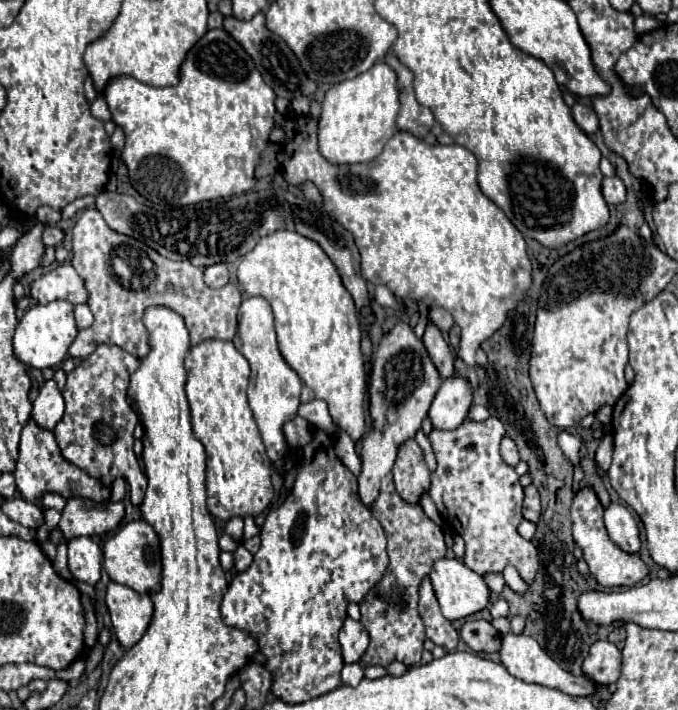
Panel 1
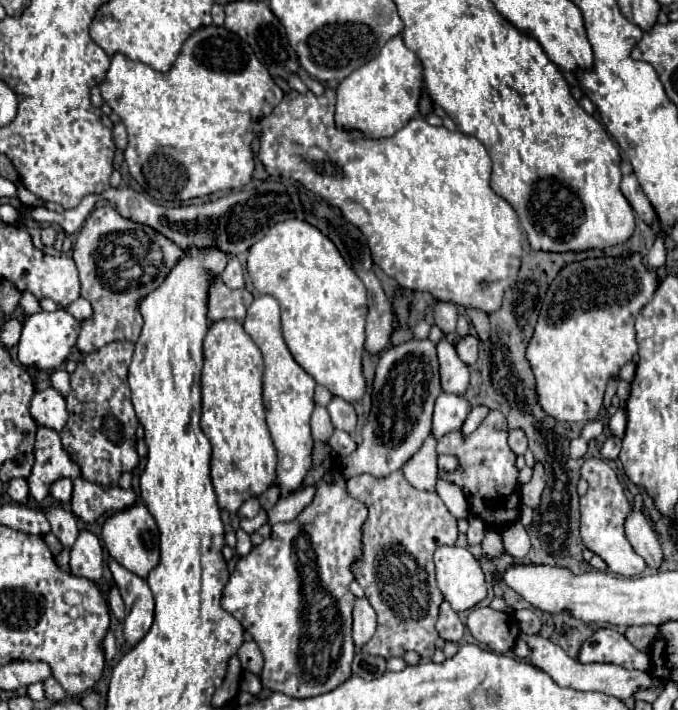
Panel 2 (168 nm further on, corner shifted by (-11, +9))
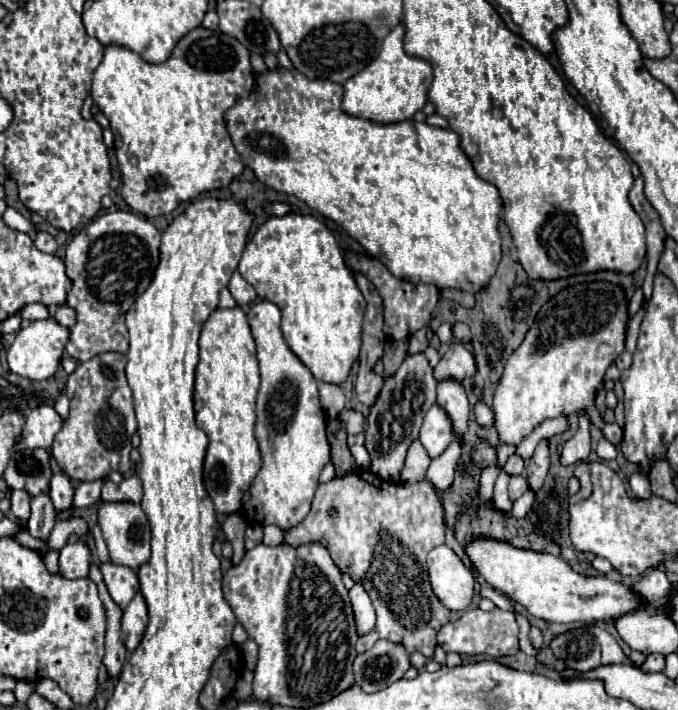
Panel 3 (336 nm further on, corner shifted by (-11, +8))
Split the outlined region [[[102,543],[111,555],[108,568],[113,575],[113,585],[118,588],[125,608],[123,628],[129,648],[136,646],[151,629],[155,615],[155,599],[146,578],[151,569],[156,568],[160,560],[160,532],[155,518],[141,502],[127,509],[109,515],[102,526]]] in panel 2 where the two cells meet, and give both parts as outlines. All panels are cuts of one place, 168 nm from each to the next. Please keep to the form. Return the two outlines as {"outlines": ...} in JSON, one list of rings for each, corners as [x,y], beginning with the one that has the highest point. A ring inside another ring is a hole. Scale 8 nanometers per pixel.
{"outlines":[[[[141,502],[127,509],[109,515],[102,526],[102,543],[123,568],[146,579],[151,569],[156,568],[160,560],[160,532],[155,518]]],[[[109,559],[108,568],[113,575],[113,585],[118,588],[125,608],[123,628],[129,648],[136,646],[151,629],[155,615],[155,599],[146,579],[123,568],[115,559]]]]}

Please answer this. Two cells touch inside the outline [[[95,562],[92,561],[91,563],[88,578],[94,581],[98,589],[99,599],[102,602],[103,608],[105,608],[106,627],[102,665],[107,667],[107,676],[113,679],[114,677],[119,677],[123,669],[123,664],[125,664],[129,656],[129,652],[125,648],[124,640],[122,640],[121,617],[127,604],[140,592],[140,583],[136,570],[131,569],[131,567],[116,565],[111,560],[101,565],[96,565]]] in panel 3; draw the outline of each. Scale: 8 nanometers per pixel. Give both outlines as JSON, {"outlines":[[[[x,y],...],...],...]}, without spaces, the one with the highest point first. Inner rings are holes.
{"outlines":[[[[109,560],[108,563],[100,565],[100,571],[109,596],[112,597],[115,604],[119,605],[120,609],[125,610],[131,599],[140,592],[140,583],[136,570],[125,565],[116,565],[116,563]]],[[[92,561],[91,563],[88,578],[94,581],[98,589],[99,599],[102,602],[103,608],[105,608],[106,627],[102,665],[107,667],[107,676],[113,679],[114,677],[119,677],[123,669],[123,664],[125,664],[129,656],[121,635],[123,610],[109,596],[107,586],[100,571],[100,565],[96,565],[95,562]]]]}

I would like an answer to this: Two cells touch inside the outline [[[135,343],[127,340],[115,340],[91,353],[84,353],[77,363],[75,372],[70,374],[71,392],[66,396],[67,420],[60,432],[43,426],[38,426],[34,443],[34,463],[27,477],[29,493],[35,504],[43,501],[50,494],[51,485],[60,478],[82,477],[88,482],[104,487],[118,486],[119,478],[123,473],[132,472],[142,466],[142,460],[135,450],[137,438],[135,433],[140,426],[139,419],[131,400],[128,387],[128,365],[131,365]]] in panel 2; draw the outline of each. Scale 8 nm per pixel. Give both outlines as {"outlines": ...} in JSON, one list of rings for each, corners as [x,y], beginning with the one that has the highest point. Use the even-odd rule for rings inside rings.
{"outlines":[[[[115,340],[99,350],[84,353],[83,358],[77,363],[75,372],[70,374],[71,392],[66,396],[69,420],[59,432],[61,443],[71,459],[79,465],[81,477],[104,487],[118,486],[123,473],[131,473],[135,468],[142,466],[142,460],[135,450],[135,443],[138,440],[135,437],[135,430],[140,423],[128,387],[128,365],[131,365],[134,350],[134,342]]],[[[38,426],[34,443],[34,463],[27,477],[29,493],[35,504],[50,494],[51,485],[60,478],[81,477],[79,465],[63,448],[59,432],[52,428]]]]}

